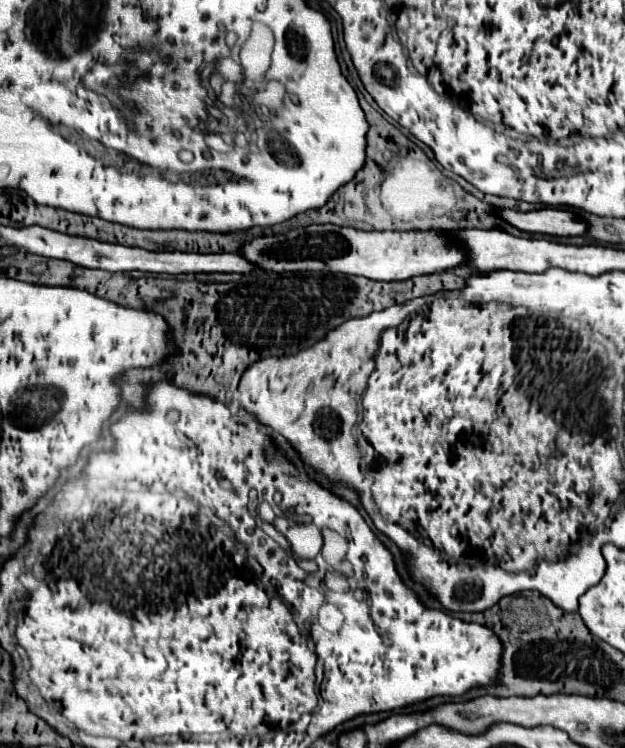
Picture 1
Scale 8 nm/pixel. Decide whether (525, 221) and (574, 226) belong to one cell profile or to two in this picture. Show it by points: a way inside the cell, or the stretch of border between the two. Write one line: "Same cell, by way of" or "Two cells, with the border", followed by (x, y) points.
Same cell, by way of (550, 224)

